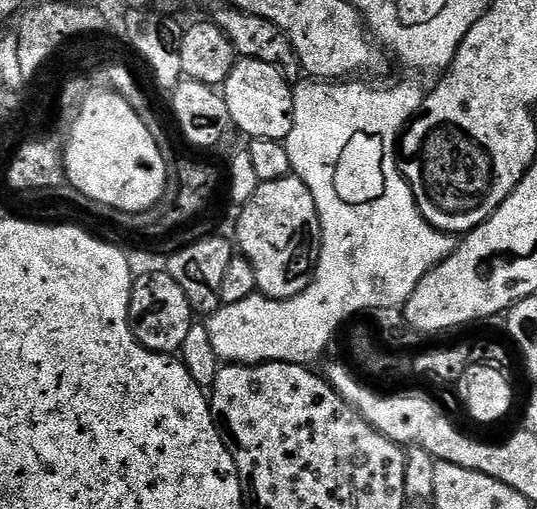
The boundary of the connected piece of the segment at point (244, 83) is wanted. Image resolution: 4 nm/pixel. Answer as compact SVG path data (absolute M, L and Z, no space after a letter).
M237 60L236 66L224 81L222 92L226 99L226 107L230 111L233 126L245 133L245 138L274 139L285 141L290 135L290 127L294 123L293 86L270 63Z

